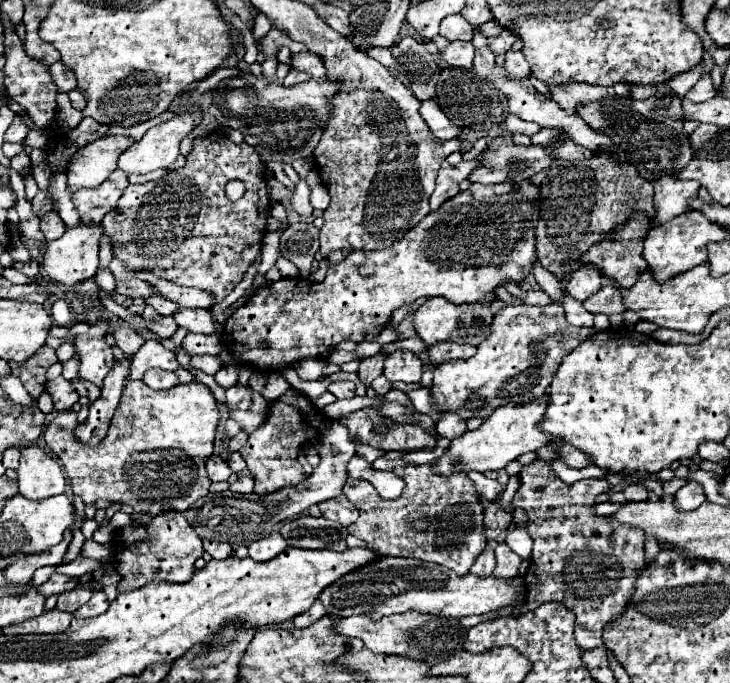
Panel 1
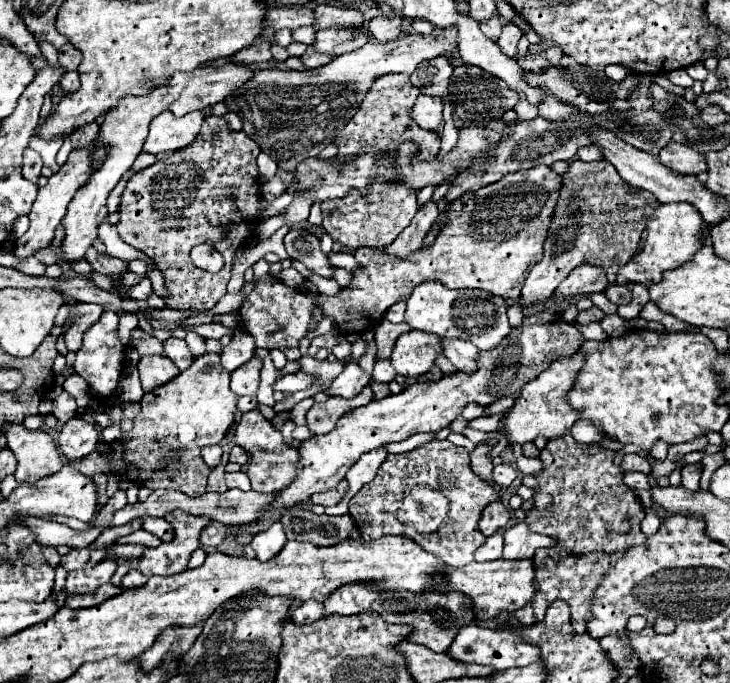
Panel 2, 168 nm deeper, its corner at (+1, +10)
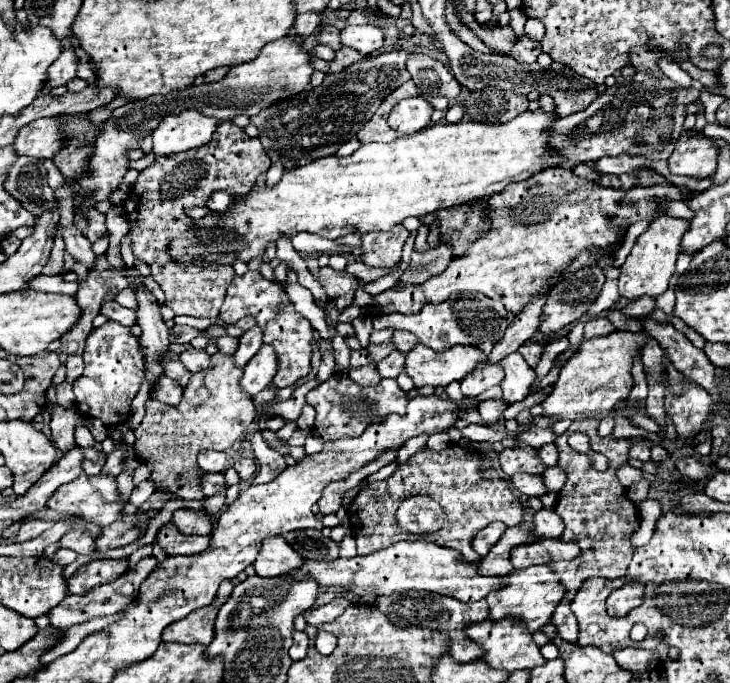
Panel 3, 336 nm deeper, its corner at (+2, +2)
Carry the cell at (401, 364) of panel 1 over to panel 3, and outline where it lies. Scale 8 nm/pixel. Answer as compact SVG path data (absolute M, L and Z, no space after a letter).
M418 343L408 355L406 355L406 373L414 379L416 387L446 387L452 381L462 381L466 373L472 373L474 367L482 361L482 351L472 345L454 345L452 349L446 349L442 353Z

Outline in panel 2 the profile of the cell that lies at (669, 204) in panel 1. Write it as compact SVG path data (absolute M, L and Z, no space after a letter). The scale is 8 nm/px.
M669 141L669 143L661 149L659 161L661 161L663 165L667 165L671 171L677 171L677 173L681 173L681 175L699 175L701 171L707 169L701 153L693 151L693 149L687 147L687 145L675 143L675 141Z

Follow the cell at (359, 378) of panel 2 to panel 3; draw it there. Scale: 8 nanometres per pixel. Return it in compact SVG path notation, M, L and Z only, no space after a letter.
M364 365L364 367L356 367L356 369L350 369L348 371L350 379L356 381L358 385L362 387L368 387L368 385L378 385L378 381L382 379L376 365Z

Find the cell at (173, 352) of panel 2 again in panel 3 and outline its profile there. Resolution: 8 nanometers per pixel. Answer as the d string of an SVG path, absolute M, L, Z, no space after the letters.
M188 349L188 351L180 353L180 359L186 365L186 369L192 371L192 373L198 373L198 371L202 371L202 369L206 369L210 365L210 355L206 351Z

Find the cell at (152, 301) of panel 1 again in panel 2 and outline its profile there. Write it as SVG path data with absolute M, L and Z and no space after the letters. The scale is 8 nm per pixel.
M143 277L143 279L129 291L129 295L131 295L133 299L147 299L149 295L153 295L151 279L149 279L149 277Z

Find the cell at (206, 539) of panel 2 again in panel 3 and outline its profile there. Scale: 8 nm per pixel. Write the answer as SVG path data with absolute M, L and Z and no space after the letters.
M174 521L166 523L158 531L158 545L168 553L168 555L196 555L202 553L210 543L210 537L202 535L184 535L178 531Z

